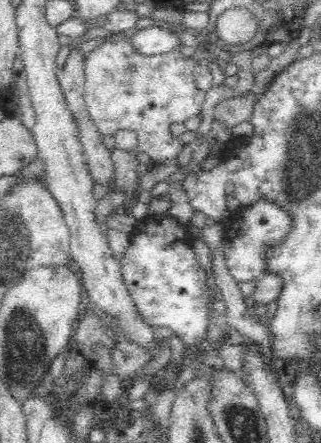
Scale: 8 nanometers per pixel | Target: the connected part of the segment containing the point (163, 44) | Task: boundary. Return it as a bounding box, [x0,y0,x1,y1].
[129,26,183,56]

